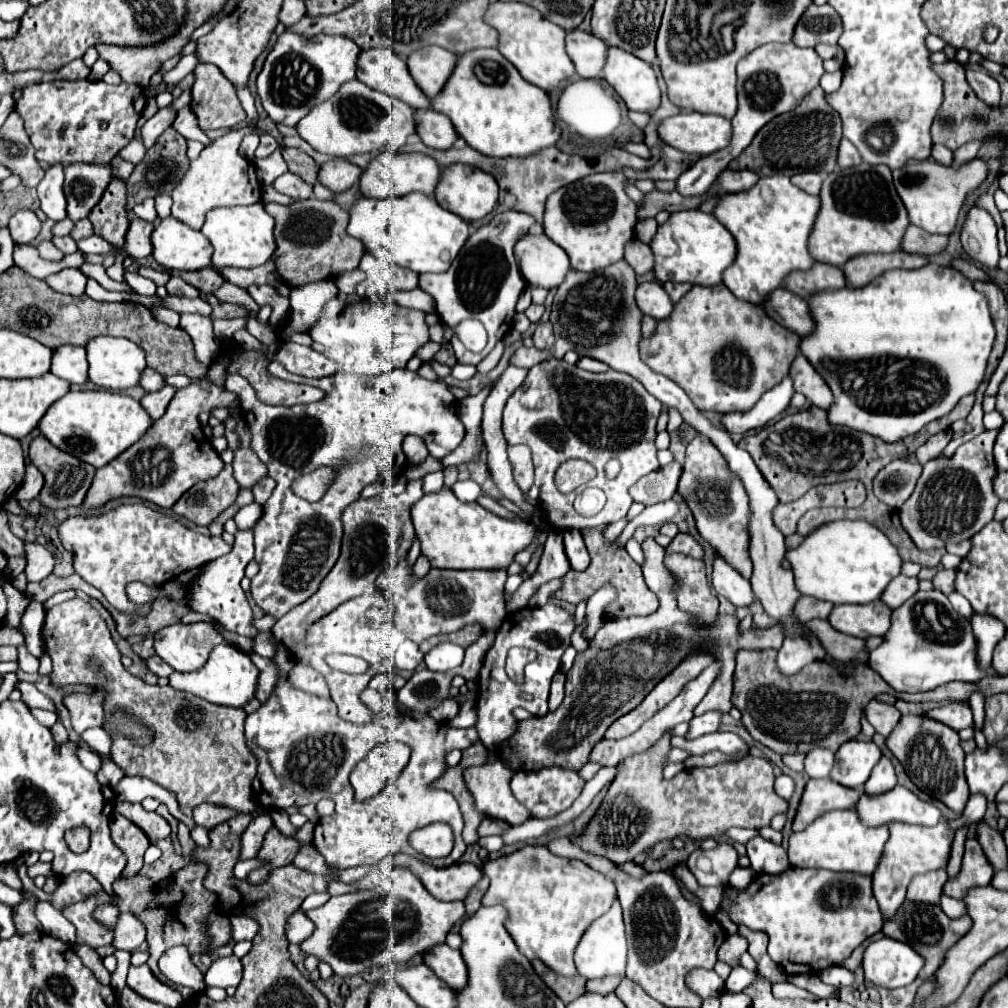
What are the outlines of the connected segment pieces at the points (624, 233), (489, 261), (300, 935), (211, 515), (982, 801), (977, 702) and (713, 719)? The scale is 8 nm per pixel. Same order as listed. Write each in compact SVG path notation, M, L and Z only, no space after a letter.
M622 172L592 174L556 190L544 212L544 234L566 250L574 270L592 272L624 258L624 246L634 238L638 206L628 198L624 186L630 178Z
M508 210L492 218L490 224L478 228L468 242L464 244L460 258L454 260L448 272L442 274L420 274L420 288L430 294L436 303L436 313L442 323L450 328L456 328L462 320L474 318L480 320L488 332L488 344L480 354L468 352L462 342L457 338L451 339L451 345L462 364L478 364L484 360L490 350L504 338L504 334L512 328L512 318L516 314L516 302L522 290L526 288L526 280L514 260L514 244L528 234L534 218L524 212Z
M302 910L294 912L286 924L286 938L290 944L302 944L314 932L314 924L306 918Z
M226 464L224 470L204 482L194 484L180 500L172 506L172 512L188 518L198 526L208 526L222 510L226 510L238 496L238 482L232 476L232 466Z
M971 794L965 806L962 818L952 820L950 826L956 830L956 828L960 828L960 826L969 825L973 822L977 823L983 819L986 808L987 800L982 794Z
M972 694L968 704L974 712L974 726L982 730L984 728L984 696L982 694Z
M712 710L712 712L706 712L702 716L694 716L690 721L689 730L685 738L691 740L702 736L702 734L718 732L722 716L724 716L724 712L720 712L720 710Z

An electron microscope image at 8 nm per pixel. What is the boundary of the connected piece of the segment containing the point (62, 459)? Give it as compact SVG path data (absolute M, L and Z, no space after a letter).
M38 436L32 440L30 444L30 460L32 464L44 474L44 486L38 494L38 502L44 506L44 508L50 508L50 510L62 510L62 508L70 508L70 506L80 506L82 500L84 500L84 494L86 490L90 488L92 484L92 478L94 478L94 472L96 468L58 450L56 446L52 446L44 436Z

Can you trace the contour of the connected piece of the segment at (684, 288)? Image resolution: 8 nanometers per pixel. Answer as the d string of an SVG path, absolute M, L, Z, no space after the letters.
M664 282L664 290L670 294L672 302L678 302L690 288L692 288L692 284L688 284L688 282L682 282L682 284L678 284L678 282Z

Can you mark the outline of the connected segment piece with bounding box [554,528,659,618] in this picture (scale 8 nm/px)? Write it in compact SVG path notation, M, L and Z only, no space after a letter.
M588 528L588 530L582 530L582 534L584 534L584 540L586 540L586 546L590 546L592 562L590 562L590 566L584 572L570 570L564 576L564 586L554 594L554 598L578 604L584 598L590 598L604 582L610 580L614 584L614 588L618 590L618 598L616 598L614 604L610 604L606 608L606 616L608 618L646 616L646 614L656 612L659 608L659 600L654 592L648 590L648 586L644 582L644 576L642 576L642 568L628 556L628 552L622 550L622 548L616 548L616 544L606 546L604 538L602 538L602 528Z

